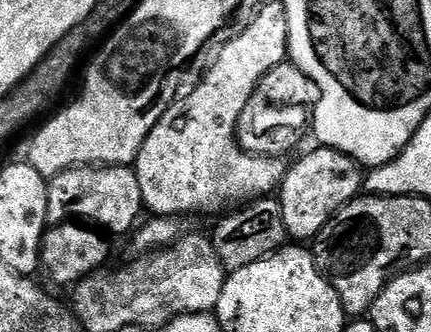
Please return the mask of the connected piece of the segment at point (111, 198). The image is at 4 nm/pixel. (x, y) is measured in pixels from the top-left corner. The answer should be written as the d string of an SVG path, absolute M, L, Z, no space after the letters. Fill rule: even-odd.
M109 165L70 167L67 171L53 176L48 183L46 221L50 225L67 221L89 221L107 232L115 231L116 234L122 235L125 231L130 233L135 230L139 222L138 214L143 214L143 211L140 181L136 177L133 166L130 165L125 167Z

